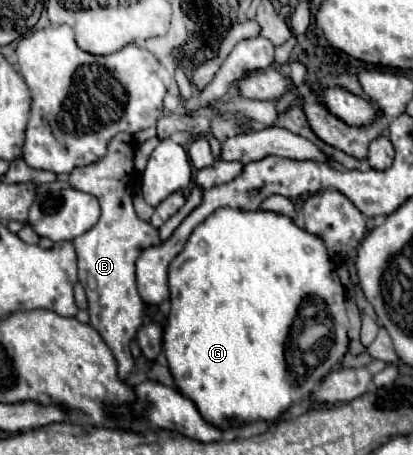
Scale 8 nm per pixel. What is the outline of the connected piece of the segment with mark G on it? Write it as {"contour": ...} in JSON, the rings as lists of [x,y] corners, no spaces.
{"contour":[[[221,207],[213,215],[209,215],[201,225],[195,227],[183,251],[169,265],[169,289],[171,289],[171,313],[165,327],[163,349],[169,361],[171,375],[183,395],[189,395],[197,409],[205,419],[213,419],[213,423],[221,423],[225,415],[233,415],[233,419],[241,419],[241,423],[253,423],[259,419],[275,421],[277,415],[287,409],[293,401],[307,397],[317,383],[343,359],[349,347],[347,327],[349,319],[345,313],[345,287],[337,277],[335,265],[329,259],[325,241],[293,223],[293,219],[273,213],[273,211],[245,211]]]}

